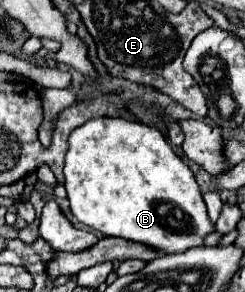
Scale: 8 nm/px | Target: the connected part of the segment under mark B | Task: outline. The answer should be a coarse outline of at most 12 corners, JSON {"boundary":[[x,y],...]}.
{"boundary":[[156,128],[70,134],[70,210],[166,254],[214,232],[194,172]]}

